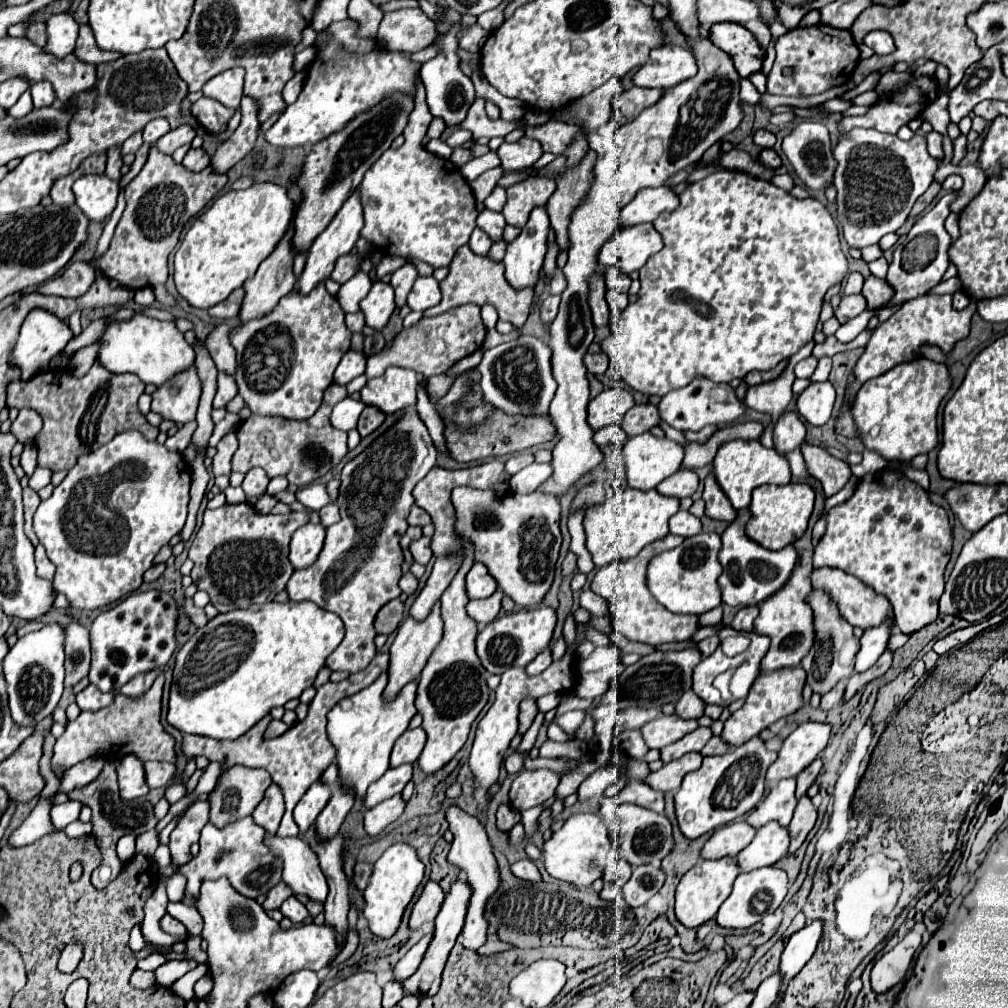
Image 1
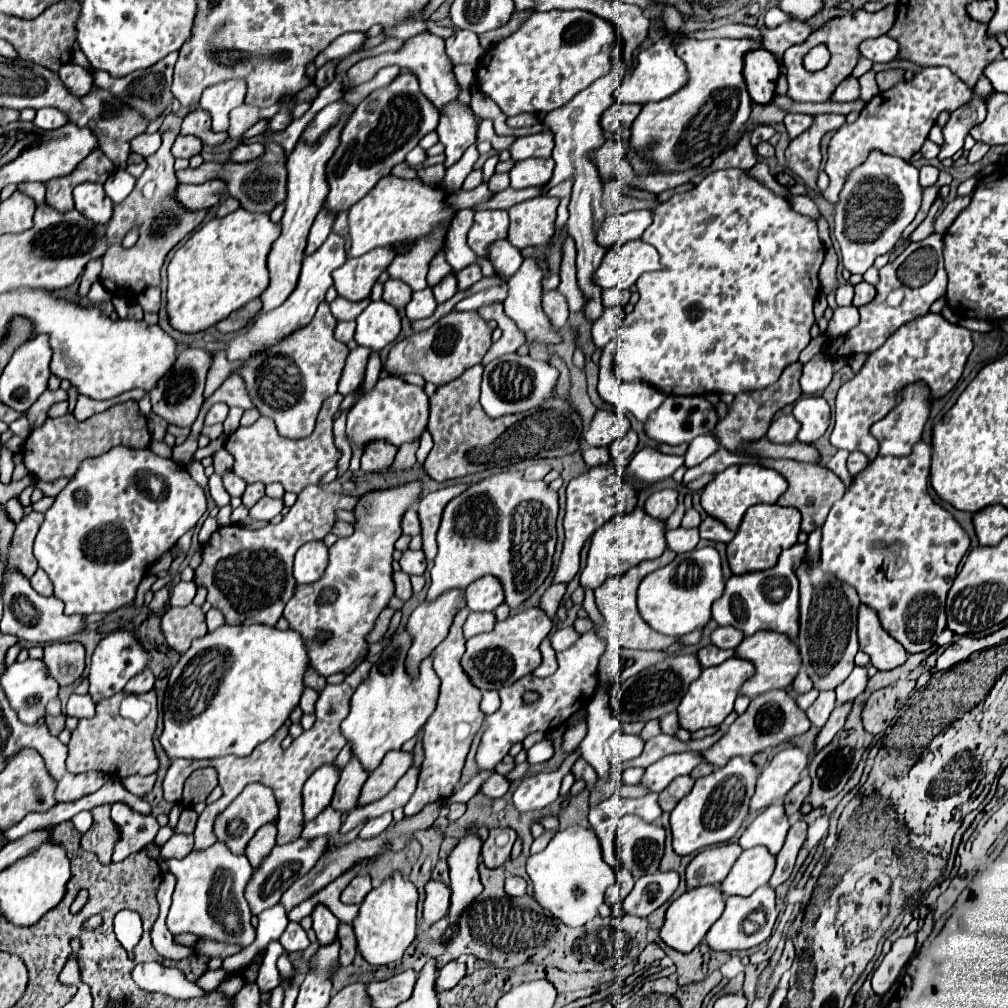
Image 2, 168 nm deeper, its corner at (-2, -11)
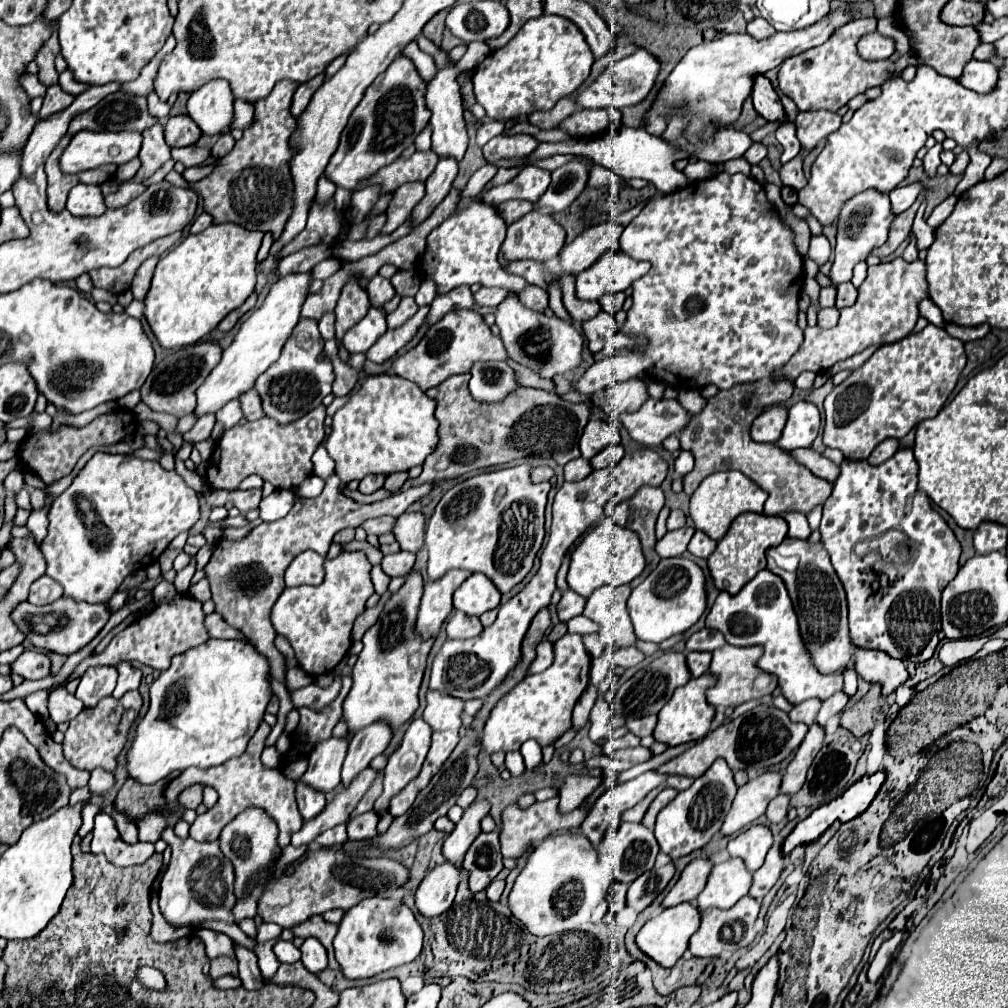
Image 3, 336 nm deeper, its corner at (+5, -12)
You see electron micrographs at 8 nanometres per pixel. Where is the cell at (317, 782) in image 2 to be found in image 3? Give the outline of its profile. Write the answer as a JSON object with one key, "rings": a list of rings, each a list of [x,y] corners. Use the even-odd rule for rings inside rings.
{"rings":[[[351,732],[343,738],[331,736],[319,742],[309,754],[309,768],[301,780],[305,780],[305,784],[321,792],[333,790],[341,782],[341,764],[347,754],[349,738],[351,738]]]}

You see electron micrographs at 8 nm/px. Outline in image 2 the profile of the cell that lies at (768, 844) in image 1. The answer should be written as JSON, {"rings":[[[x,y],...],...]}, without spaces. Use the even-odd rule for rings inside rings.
{"rings":[[[752,847],[746,849],[728,877],[720,883],[724,895],[752,895],[758,887],[766,885],[774,873],[776,867],[776,855],[768,851],[768,847]]]}

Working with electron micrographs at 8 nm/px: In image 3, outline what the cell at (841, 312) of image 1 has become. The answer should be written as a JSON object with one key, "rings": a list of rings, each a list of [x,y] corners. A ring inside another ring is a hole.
{"rings":[[[821,308],[819,318],[817,318],[817,326],[831,328],[831,326],[837,324],[837,320],[839,320],[839,310],[837,308]]]}

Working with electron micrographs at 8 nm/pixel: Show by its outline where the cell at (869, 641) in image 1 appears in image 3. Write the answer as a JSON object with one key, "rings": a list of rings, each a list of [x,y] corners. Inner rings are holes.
{"rings":[[[843,692],[833,694],[829,700],[825,700],[825,702],[821,704],[821,708],[819,708],[817,716],[815,716],[815,724],[825,726],[825,722],[827,722],[831,716],[839,714],[839,712],[841,712],[845,706],[847,706],[847,696],[845,696]]]}

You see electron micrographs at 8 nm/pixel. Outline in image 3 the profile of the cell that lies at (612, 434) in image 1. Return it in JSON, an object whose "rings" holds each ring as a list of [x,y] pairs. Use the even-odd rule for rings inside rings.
{"rings":[[[577,458],[577,460],[571,460],[569,464],[565,464],[565,482],[583,480],[589,474],[591,474],[591,464],[585,458]]]}

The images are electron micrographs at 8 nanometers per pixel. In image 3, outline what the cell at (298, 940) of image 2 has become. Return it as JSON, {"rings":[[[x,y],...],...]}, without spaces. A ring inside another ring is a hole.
{"rings":[[[281,940],[281,942],[275,944],[275,956],[277,956],[277,960],[283,962],[283,964],[293,964],[293,962],[299,960],[301,952],[299,952],[299,948],[293,946],[293,942],[283,942],[283,940]]]}

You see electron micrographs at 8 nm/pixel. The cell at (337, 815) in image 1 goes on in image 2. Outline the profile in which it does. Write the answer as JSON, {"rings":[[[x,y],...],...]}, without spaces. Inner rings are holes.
{"rings":[[[350,761],[344,767],[344,771],[340,773],[340,781],[336,785],[336,793],[332,797],[330,807],[340,813],[350,813],[358,803],[358,797],[360,797],[360,791],[364,787],[366,779],[368,779],[368,775],[364,775],[364,771],[360,771],[360,763]]]}

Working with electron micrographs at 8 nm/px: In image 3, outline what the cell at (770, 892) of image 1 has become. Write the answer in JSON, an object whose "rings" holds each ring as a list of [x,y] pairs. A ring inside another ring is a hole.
{"rings":[[[743,896],[733,908],[729,910],[707,910],[701,914],[701,926],[689,940],[689,950],[697,958],[717,958],[717,956],[729,956],[737,952],[739,948],[745,948],[753,942],[757,936],[755,932],[755,920],[759,914],[759,902],[755,902],[751,896]]]}

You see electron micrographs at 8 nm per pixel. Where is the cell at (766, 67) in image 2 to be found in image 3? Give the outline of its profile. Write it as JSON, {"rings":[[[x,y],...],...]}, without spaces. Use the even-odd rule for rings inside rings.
{"rings":[[[757,76],[757,84],[753,86],[753,106],[767,122],[785,122],[783,104],[765,76]]]}

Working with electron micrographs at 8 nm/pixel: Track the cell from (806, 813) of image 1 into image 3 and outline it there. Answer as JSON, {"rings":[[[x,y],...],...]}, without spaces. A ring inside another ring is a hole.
{"rings":[[[781,842],[773,844],[773,848],[769,850],[765,864],[753,874],[753,882],[751,882],[751,890],[749,896],[755,900],[761,900],[777,882],[779,874],[781,874],[781,866],[783,866],[783,856],[781,856]]]}

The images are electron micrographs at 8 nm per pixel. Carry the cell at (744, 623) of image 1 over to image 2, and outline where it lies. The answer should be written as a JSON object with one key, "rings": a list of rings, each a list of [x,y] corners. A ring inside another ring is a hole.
{"rings":[[[718,627],[712,633],[712,643],[720,649],[736,649],[744,639],[744,633],[736,627]]]}

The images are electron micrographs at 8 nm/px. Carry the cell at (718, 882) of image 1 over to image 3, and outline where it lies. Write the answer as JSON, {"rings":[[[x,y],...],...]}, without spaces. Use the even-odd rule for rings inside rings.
{"rings":[[[685,902],[685,904],[677,904],[673,908],[665,908],[659,916],[651,918],[637,934],[635,942],[639,946],[639,950],[649,956],[651,960],[655,960],[659,966],[663,968],[671,968],[675,966],[675,962],[683,956],[683,952],[687,950],[687,944],[689,944],[689,938],[693,936],[693,932],[697,930],[697,924],[701,922],[699,918],[701,914],[697,914],[697,908],[695,904],[691,902]]]}

